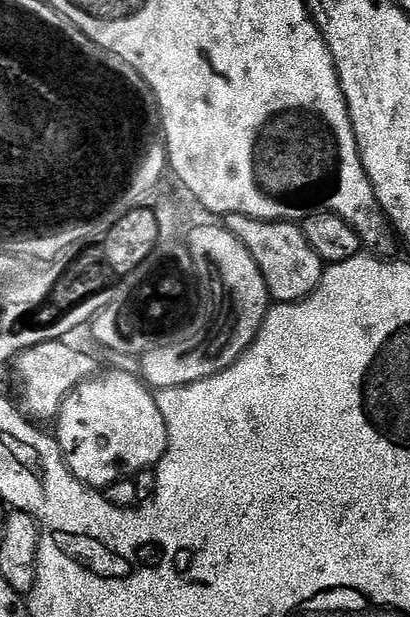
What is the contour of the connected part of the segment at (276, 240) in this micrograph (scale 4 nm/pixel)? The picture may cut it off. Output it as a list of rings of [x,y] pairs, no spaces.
[[[231,214],[224,217],[226,228],[251,250],[251,258],[259,266],[263,278],[267,282],[270,297],[278,304],[290,304],[303,300],[321,287],[321,275],[326,265],[315,254],[311,242],[307,242],[304,227],[300,223],[288,220],[260,220],[247,214]]]

